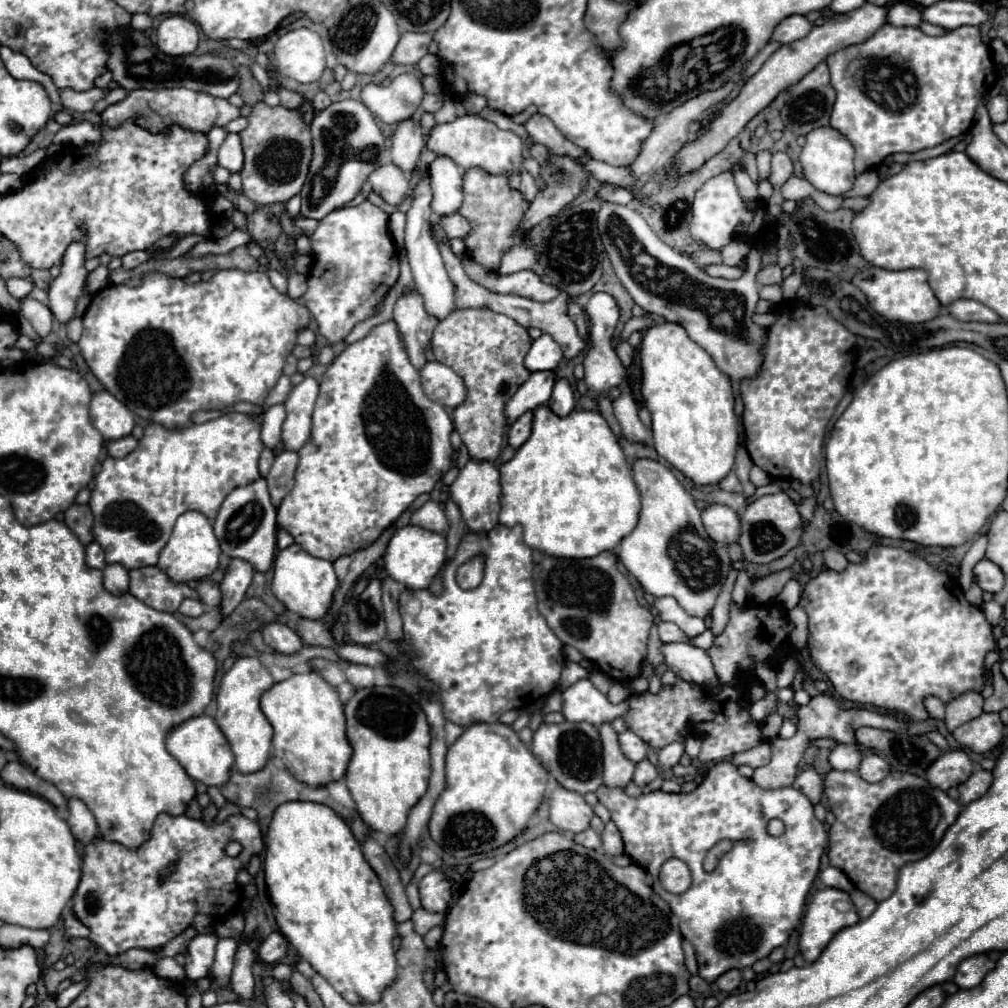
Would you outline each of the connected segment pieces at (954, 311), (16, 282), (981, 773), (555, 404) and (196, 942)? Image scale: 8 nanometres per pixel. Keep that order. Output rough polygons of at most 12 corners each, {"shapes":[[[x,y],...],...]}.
{"shapes":[[[955,301],[947,311],[961,321],[999,323],[1001,317],[979,301]],[[27,279],[5,281],[9,295],[23,299],[29,295],[33,283]],[[977,769],[959,789],[967,805],[985,795],[993,783],[991,771]],[[567,379],[555,381],[547,401],[555,415],[575,409],[573,387]],[[199,933],[189,943],[187,979],[209,977],[217,933]]]}

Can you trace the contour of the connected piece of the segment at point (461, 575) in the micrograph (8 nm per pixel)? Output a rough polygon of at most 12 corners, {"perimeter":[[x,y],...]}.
{"perimeter":[[483,557],[457,569],[457,583],[473,589],[483,579]]}

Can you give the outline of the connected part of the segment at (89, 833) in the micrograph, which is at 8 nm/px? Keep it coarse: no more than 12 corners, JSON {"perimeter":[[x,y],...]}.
{"perimeter":[[67,799],[67,823],[85,845],[97,821],[81,799]]}

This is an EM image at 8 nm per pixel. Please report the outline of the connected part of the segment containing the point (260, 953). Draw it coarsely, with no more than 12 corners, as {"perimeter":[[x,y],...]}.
{"perimeter":[[273,931],[257,949],[269,965],[287,953],[287,939]]}

